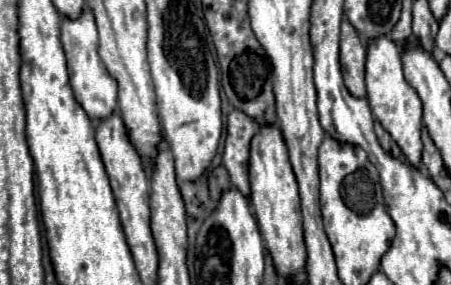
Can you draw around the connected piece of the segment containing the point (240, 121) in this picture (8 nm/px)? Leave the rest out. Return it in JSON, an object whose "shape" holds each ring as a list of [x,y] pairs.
{"shape":[[[231,111],[227,117],[227,139],[223,151],[223,165],[229,171],[231,183],[245,197],[249,197],[249,145],[259,125],[241,111]]]}

